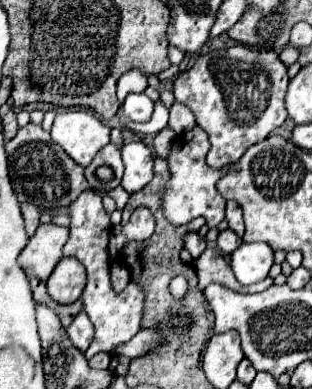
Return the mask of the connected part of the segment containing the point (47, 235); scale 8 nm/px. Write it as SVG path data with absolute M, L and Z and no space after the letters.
M40 224L18 256L20 268L28 278L36 276L40 280L46 280L62 258L62 246L66 244L66 240L68 228L56 224Z

